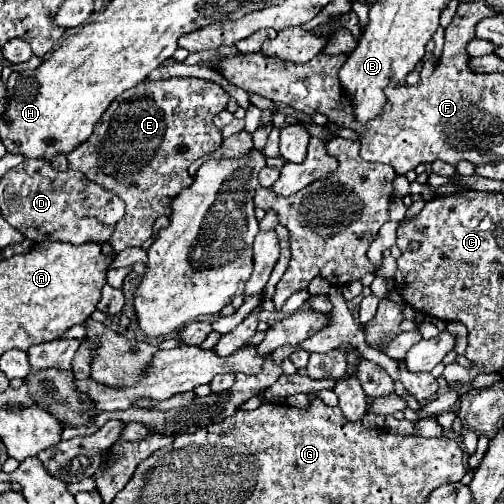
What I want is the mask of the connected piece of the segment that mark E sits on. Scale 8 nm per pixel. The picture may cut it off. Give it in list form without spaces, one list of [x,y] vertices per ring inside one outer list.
[[[168,78],[168,80],[144,80],[136,84],[134,88],[126,90],[116,98],[100,122],[96,124],[96,130],[92,136],[76,146],[66,158],[68,166],[72,170],[82,172],[86,178],[92,178],[100,186],[116,192],[128,206],[128,214],[122,218],[122,222],[116,226],[116,232],[110,238],[110,244],[116,252],[130,248],[130,246],[142,246],[146,240],[152,238],[152,226],[154,220],[162,214],[168,214],[170,200],[184,190],[184,186],[190,186],[192,178],[188,174],[188,166],[202,158],[204,154],[210,154],[220,146],[222,136],[220,130],[212,124],[212,118],[226,108],[230,96],[214,82],[200,80],[200,78]]]

